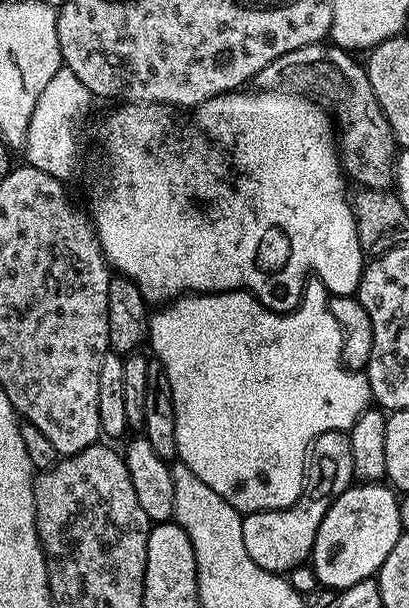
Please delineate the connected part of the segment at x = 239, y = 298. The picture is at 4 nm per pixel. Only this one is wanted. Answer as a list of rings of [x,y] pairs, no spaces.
[[[317,278],[305,281],[302,290],[302,301],[292,312],[273,312],[262,305],[249,290],[233,292],[208,292],[205,294],[182,294],[175,304],[162,308],[151,315],[148,320],[148,342],[154,347],[153,355],[161,362],[162,369],[168,374],[168,382],[172,386],[172,402],[176,414],[176,442],[178,443],[177,459],[204,482],[204,486],[212,486],[224,502],[228,502],[243,514],[247,512],[267,512],[290,508],[298,501],[302,493],[302,483],[306,480],[308,449],[315,438],[325,432],[349,433],[350,428],[358,420],[360,413],[371,407],[370,381],[365,371],[351,371],[343,365],[342,346],[337,331],[330,332],[335,323],[329,310],[329,299],[326,283]]]

